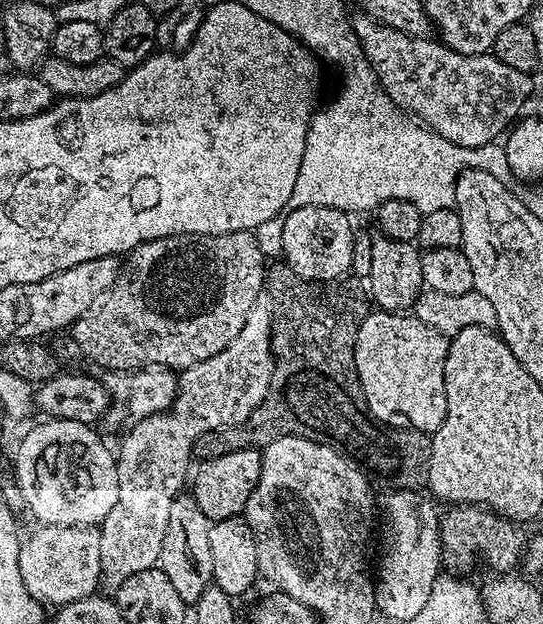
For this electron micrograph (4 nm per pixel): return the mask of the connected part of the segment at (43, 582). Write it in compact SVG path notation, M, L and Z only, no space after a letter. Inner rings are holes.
M41 526L28 539L22 541L19 552L19 576L23 576L23 584L27 592L38 602L50 604L55 608L67 605L68 602L92 598L98 593L97 585L102 585L101 573L101 532L91 526Z

